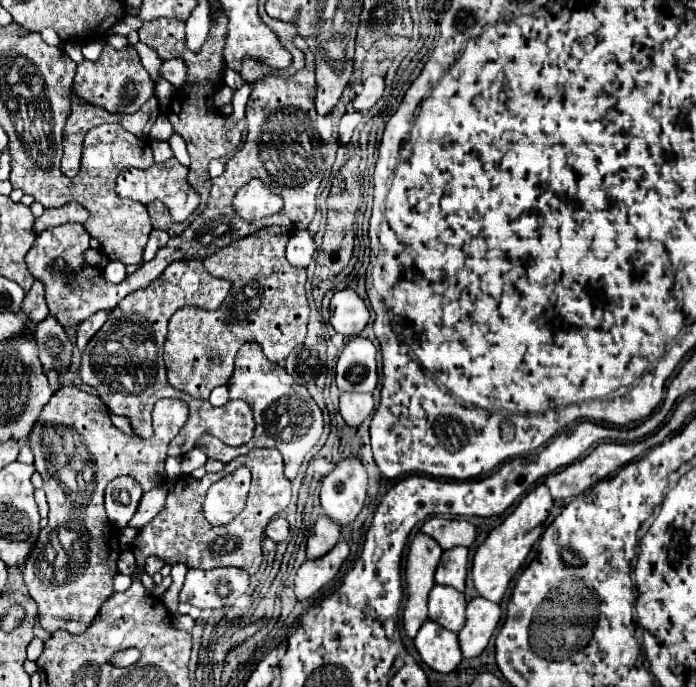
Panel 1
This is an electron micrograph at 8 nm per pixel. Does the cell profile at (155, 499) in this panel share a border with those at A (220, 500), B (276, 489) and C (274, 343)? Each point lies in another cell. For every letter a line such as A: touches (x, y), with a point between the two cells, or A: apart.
A: apart
B: touches (156, 513)
C: apart

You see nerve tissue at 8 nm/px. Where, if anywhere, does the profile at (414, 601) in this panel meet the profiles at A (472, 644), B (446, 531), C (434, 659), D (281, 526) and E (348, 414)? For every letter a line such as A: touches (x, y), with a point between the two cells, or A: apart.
A: apart
B: touches (433, 539)
C: touches (419, 628)
D: apart
E: apart

